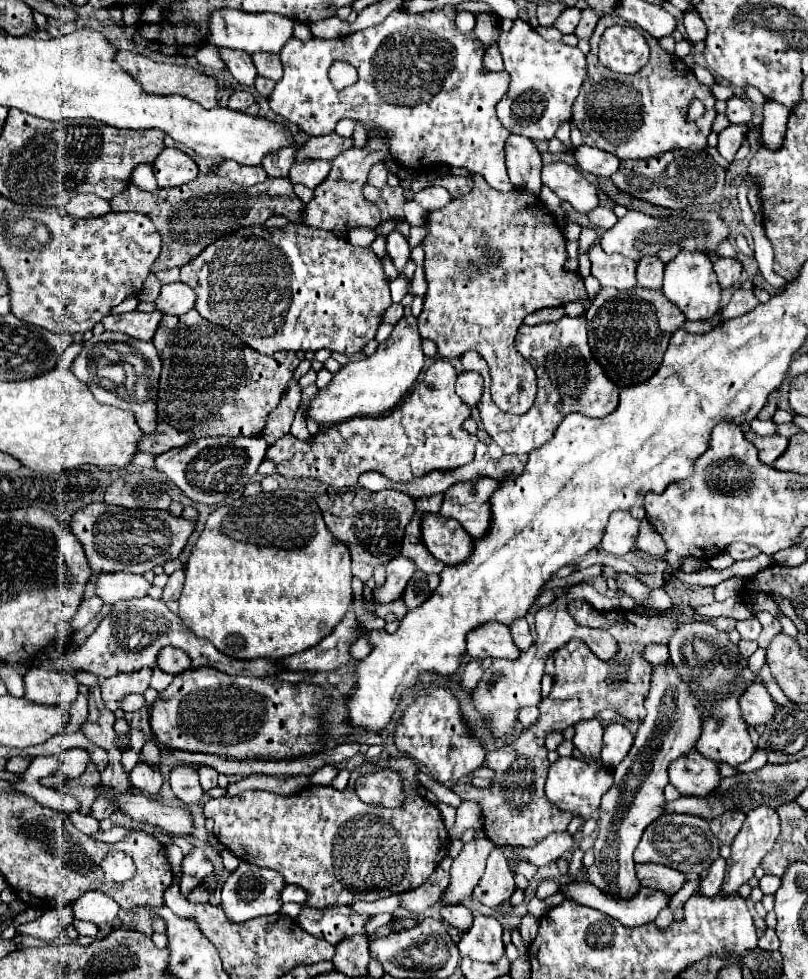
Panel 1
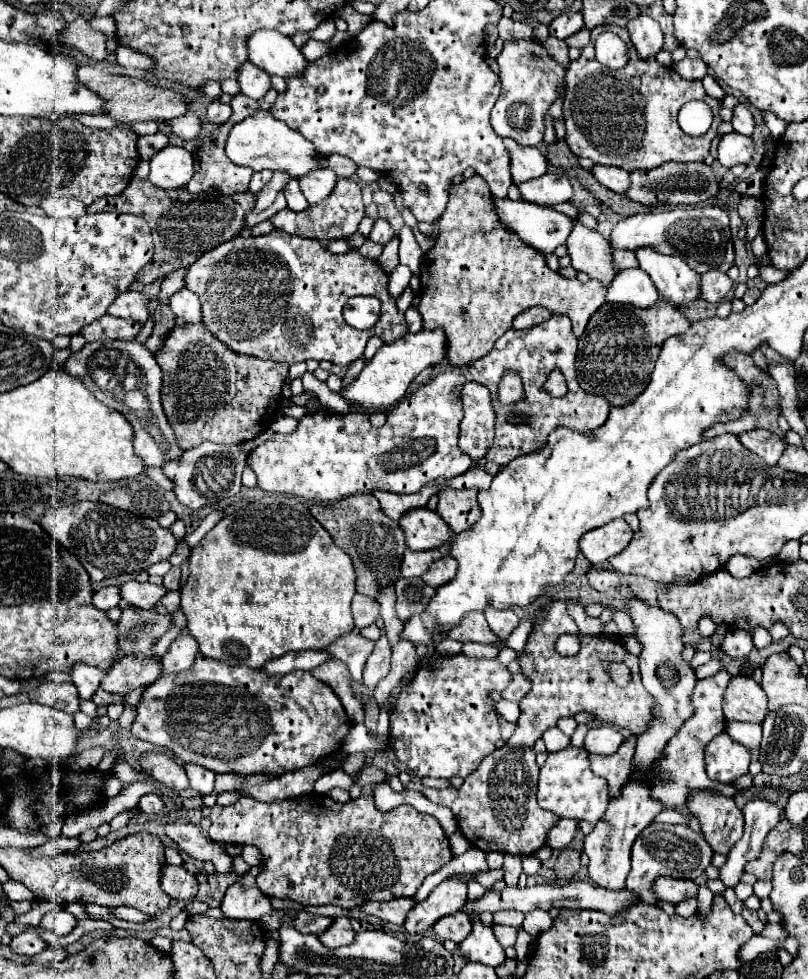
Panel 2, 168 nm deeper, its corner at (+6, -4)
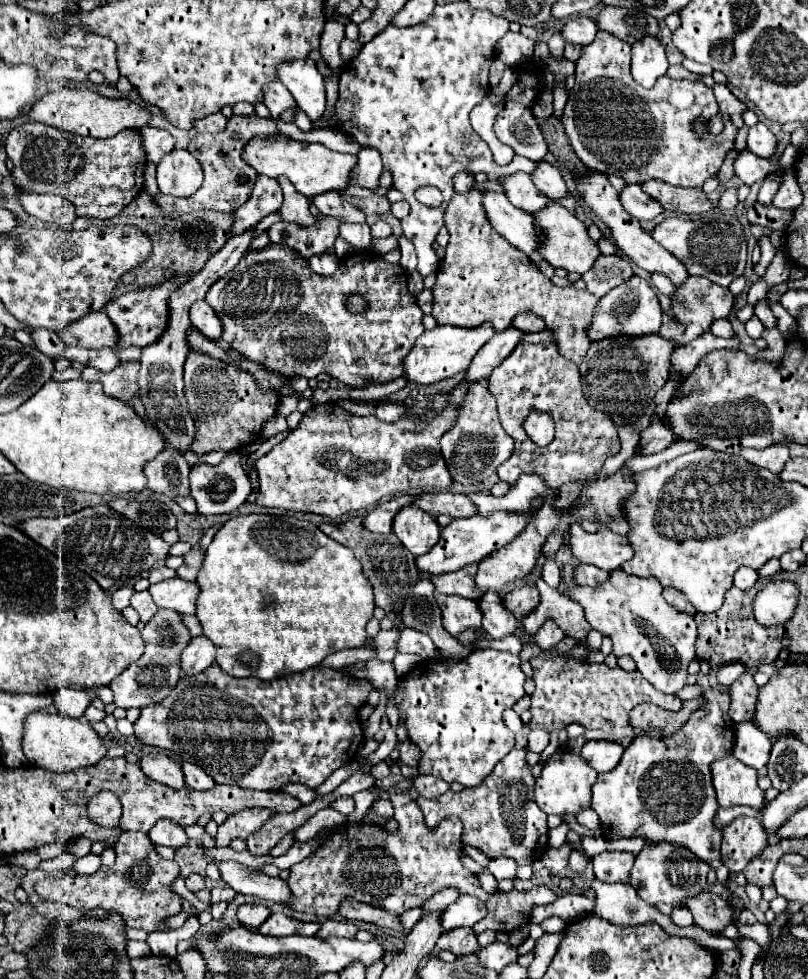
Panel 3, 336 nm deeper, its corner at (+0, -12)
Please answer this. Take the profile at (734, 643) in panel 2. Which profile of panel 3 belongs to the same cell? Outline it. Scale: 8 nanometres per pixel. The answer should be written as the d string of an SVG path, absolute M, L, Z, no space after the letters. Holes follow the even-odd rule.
M726 664L726 668L720 668L716 672L716 680L720 686L730 688L730 684L744 672L746 668L742 668L742 664Z

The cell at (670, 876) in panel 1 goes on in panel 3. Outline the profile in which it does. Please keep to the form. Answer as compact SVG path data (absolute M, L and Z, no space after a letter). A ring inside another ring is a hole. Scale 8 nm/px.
M700 892L694 900L686 900L684 906L692 912L694 922L710 934L722 934L734 920L734 908L712 892Z

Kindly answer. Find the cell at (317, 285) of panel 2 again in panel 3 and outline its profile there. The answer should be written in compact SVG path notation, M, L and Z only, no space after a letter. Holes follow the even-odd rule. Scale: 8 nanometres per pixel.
M270 244L268 248L264 248L262 252L246 252L242 256L242 260L238 262L238 266L234 268L234 272L230 272L230 276L224 276L222 280L218 280L210 292L206 294L206 302L210 306L214 306L214 310L218 312L218 316L222 316L222 322L226 324L226 332L222 336L224 342L228 342L230 348L238 350L242 356L250 356L250 360L258 360L260 364L266 364L268 368L274 368L286 376L304 376L304 378L316 378L318 374L328 374L336 380L340 380L342 384L350 386L350 388L366 388L370 382L378 382L378 384L386 384L392 382L396 378L400 378L404 374L404 358L410 352L410 348L414 346L416 338L424 332L422 326L422 316L424 312L420 310L420 306L416 304L416 298L408 292L408 274L400 264L388 264L382 256L362 256L360 260L344 260L338 268L338 272L334 276L318 276L314 272L310 272L310 268L306 268L306 260L302 256L298 256L296 252L290 252L290 248L282 246L282 244ZM350 292L360 292L364 294L364 298L368 300L368 312L362 316L354 316L344 308L344 296ZM236 318L256 318L250 324L236 324Z

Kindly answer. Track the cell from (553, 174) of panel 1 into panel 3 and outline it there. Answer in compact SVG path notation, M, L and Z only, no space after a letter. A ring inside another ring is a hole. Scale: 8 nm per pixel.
M514 172L510 176L504 176L502 180L498 180L500 186L504 188L504 194L508 196L508 200L520 208L530 212L538 212L538 208L544 208L550 200L546 200L546 196L542 196L542 192L538 192L538 188L534 188L530 174L526 172Z

